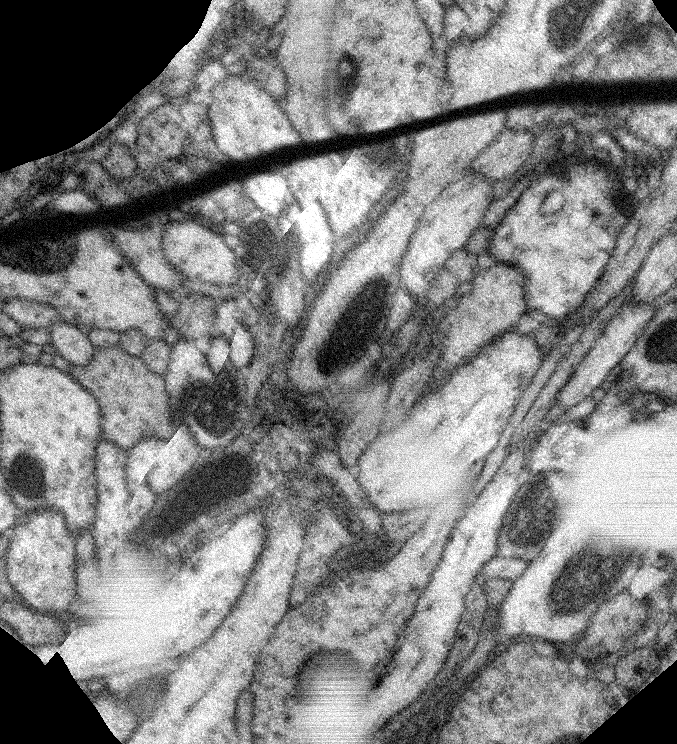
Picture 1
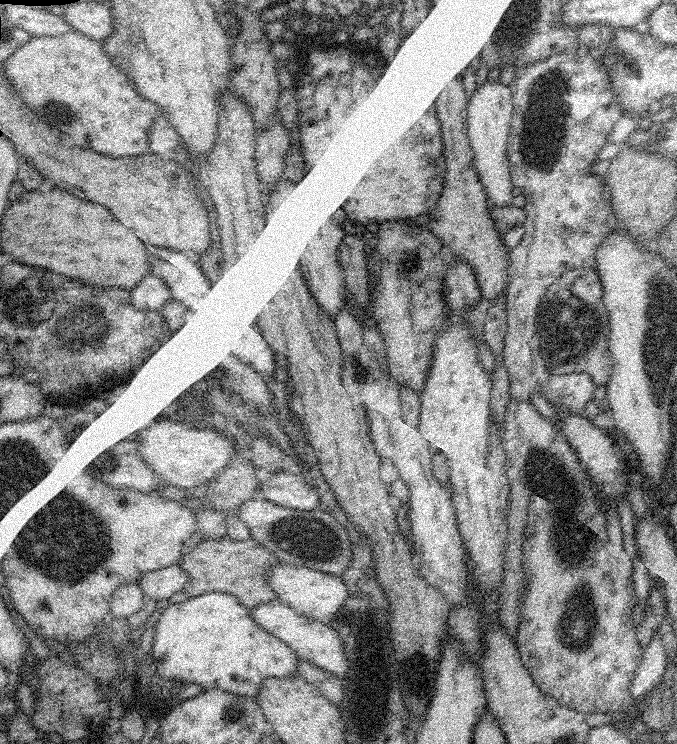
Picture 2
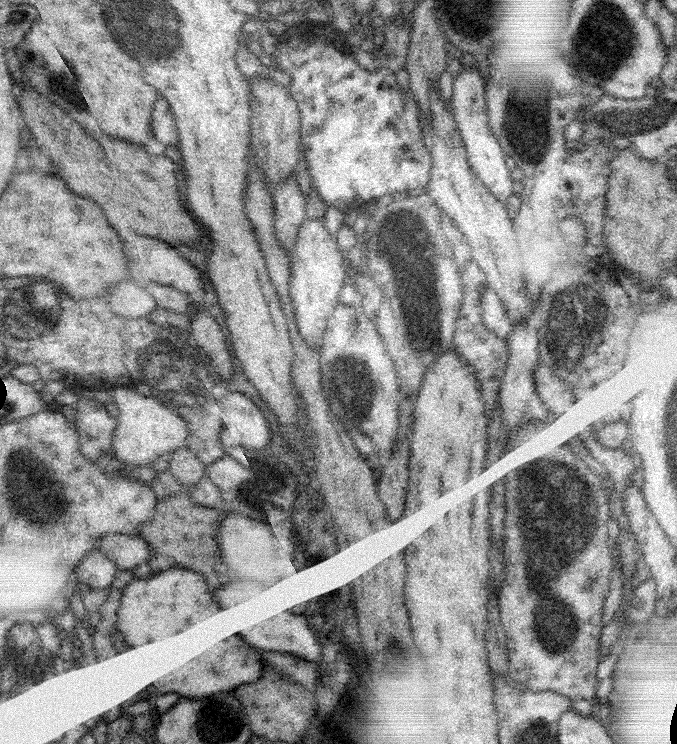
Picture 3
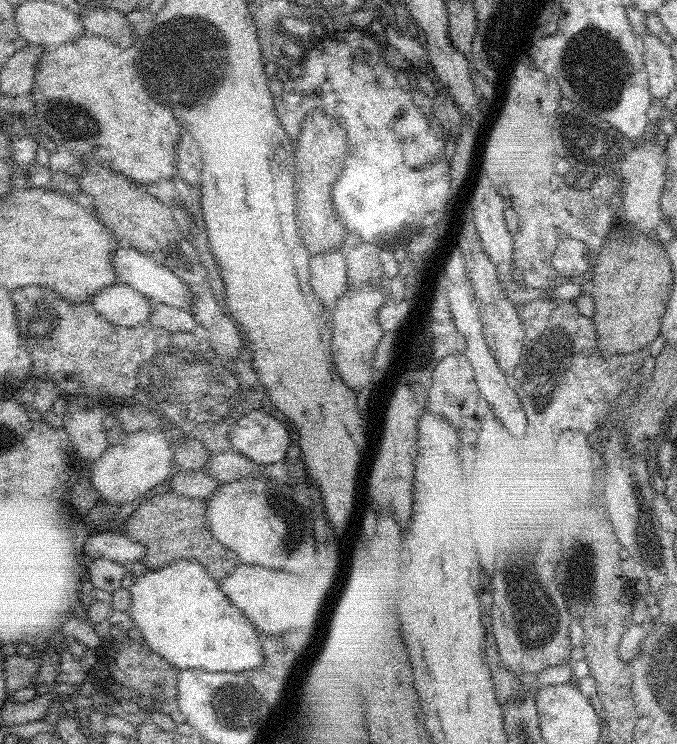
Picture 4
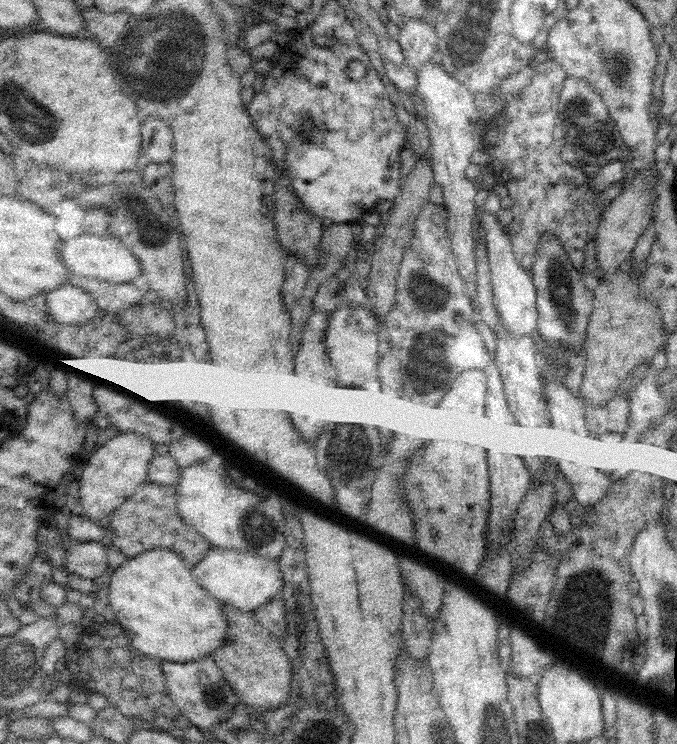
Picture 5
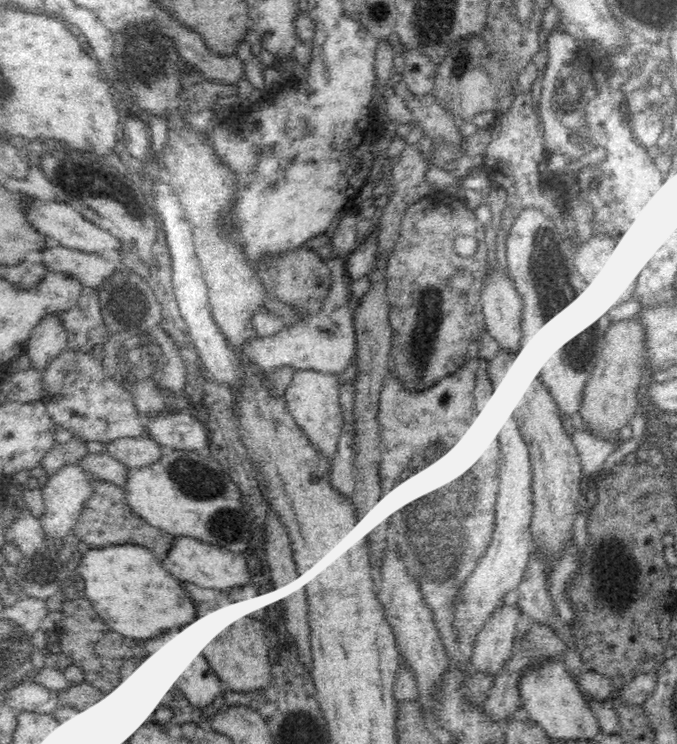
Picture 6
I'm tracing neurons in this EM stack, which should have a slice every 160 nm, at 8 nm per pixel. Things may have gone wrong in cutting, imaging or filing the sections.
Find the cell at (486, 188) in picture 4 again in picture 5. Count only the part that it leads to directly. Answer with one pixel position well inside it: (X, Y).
(514, 295)

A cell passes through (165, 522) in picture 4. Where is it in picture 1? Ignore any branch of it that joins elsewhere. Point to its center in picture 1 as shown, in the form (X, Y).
(134, 403)

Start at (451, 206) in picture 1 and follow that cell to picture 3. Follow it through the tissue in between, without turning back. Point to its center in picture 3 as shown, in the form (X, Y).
(319, 272)

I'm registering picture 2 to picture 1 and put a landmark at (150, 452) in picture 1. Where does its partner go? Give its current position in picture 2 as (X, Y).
(309, 594)

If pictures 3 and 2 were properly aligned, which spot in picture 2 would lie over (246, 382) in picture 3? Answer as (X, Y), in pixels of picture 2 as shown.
(280, 443)

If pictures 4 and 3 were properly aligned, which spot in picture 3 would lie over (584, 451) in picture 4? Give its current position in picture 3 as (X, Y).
(632, 448)

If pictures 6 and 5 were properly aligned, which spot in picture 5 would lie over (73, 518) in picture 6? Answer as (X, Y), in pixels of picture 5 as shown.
(101, 522)

